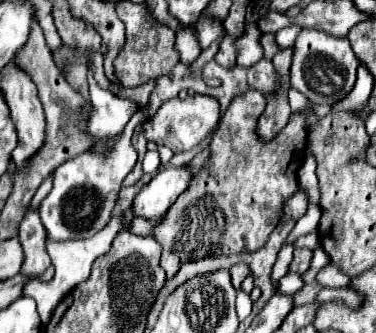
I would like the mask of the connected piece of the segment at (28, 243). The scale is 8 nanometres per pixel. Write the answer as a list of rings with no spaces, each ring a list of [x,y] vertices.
[[[31,209],[25,215],[25,219],[21,221],[19,241],[21,241],[23,251],[25,251],[25,263],[23,263],[21,273],[25,273],[29,277],[41,275],[51,265],[51,259],[49,259],[49,253],[45,249],[47,231],[39,219],[37,209]]]

